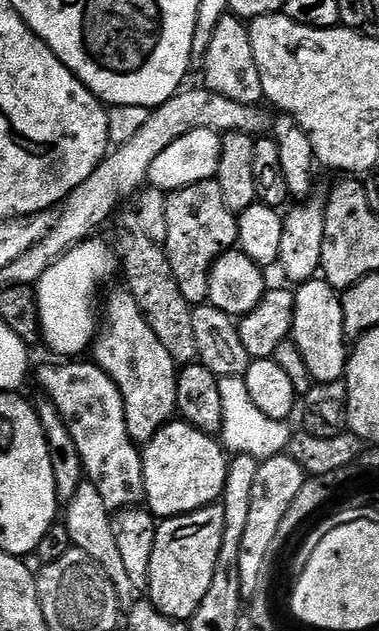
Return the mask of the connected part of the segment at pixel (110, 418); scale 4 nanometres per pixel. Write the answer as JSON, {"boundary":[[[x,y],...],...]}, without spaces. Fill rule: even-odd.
{"boundary":[[[66,360],[61,364],[63,366],[40,367],[38,386],[41,393],[56,404],[56,412],[64,416],[64,424],[68,424],[68,432],[72,432],[76,448],[80,448],[85,481],[100,492],[111,512],[138,506],[146,496],[142,450],[128,436],[120,388],[93,361]]]}

